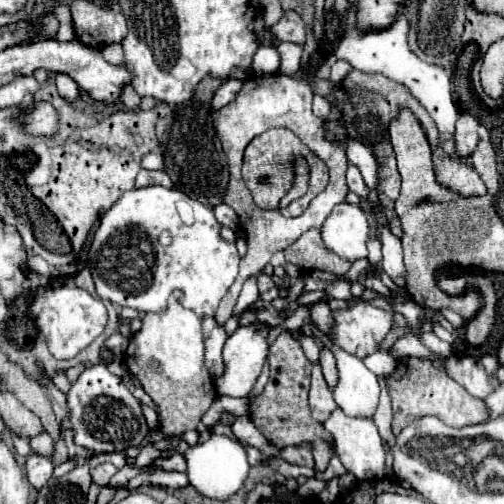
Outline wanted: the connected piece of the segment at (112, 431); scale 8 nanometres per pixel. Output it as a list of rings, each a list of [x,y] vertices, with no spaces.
[[[101,363],[87,367],[79,375],[79,379],[71,383],[71,389],[67,391],[67,407],[69,415],[61,425],[63,429],[73,429],[75,445],[85,447],[89,451],[123,451],[127,447],[139,445],[147,437],[147,423],[141,413],[139,401],[131,395],[123,381]]]

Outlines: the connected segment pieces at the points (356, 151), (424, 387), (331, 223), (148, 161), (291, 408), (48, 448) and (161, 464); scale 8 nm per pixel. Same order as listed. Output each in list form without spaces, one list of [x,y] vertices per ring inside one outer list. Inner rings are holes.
[[[347,139],[347,145],[349,145],[347,147],[349,163],[359,167],[359,171],[369,187],[369,201],[373,203],[373,207],[379,207],[379,201],[377,201],[377,163],[373,159],[373,153],[361,141]]]
[[[407,357],[397,361],[397,369],[385,377],[391,405],[393,405],[393,433],[397,435],[403,427],[423,415],[435,415],[449,427],[467,427],[485,423],[489,419],[487,407],[481,399],[469,395],[463,385],[453,381],[443,369],[437,369],[431,361]]]
[[[339,203],[321,227],[321,239],[329,251],[349,263],[367,257],[369,221],[359,205]]]
[[[151,151],[149,155],[145,155],[141,159],[141,167],[143,169],[163,169],[163,155],[159,151]]]
[[[283,331],[275,339],[275,343],[271,345],[269,351],[271,351],[269,353],[269,381],[267,381],[263,393],[251,401],[249,419],[261,431],[261,435],[279,449],[285,445],[307,445],[307,443],[313,445],[315,459],[317,459],[315,473],[323,473],[327,469],[333,453],[327,443],[331,439],[331,435],[323,429],[323,425],[319,421],[315,421],[311,417],[311,411],[307,405],[311,363],[303,355],[297,333],[291,333],[291,331]]]
[[[41,433],[41,435],[33,437],[31,439],[31,447],[39,455],[45,455],[45,457],[51,457],[53,455],[53,439],[47,433]]]
[[[175,452],[166,458],[157,458],[151,464],[151,469],[163,468],[167,471],[186,472],[186,460],[180,453]]]

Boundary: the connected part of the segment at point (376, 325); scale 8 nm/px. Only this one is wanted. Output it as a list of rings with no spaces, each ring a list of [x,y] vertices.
[[[359,303],[345,311],[335,311],[335,327],[329,339],[363,359],[375,353],[393,327],[393,313],[377,309],[371,303]]]

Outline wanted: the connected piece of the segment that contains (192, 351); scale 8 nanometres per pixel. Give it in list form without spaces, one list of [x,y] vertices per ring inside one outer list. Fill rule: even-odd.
[[[177,297],[169,299],[165,313],[147,313],[143,327],[129,341],[123,363],[129,373],[139,379],[145,393],[157,405],[159,429],[163,433],[181,435],[189,429],[195,429],[203,413],[209,409],[217,397],[213,377],[203,363],[203,335],[201,319],[185,309]]]

